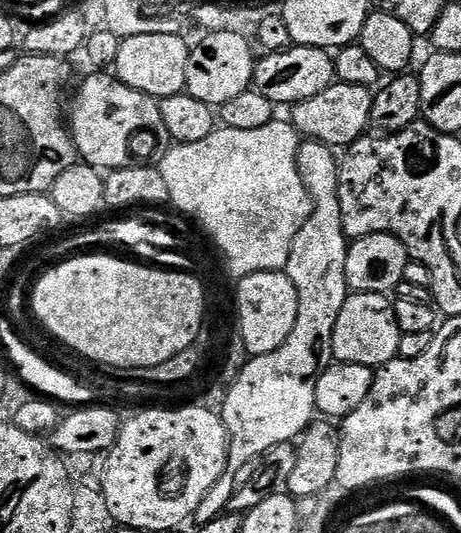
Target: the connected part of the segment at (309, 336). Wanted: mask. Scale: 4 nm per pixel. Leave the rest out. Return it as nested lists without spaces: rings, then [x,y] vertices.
[[[304,139],[296,154],[298,173],[314,200],[306,225],[294,237],[286,268],[298,293],[298,321],[294,321],[290,337],[274,353],[251,356],[229,389],[222,412],[228,430],[229,472],[242,469],[246,461],[260,459],[283,443],[299,439],[317,414],[318,377],[334,361],[334,321],[338,321],[338,313],[342,313],[342,305],[346,305],[350,294],[346,281],[350,241],[342,229],[342,205],[338,201],[340,168],[337,156],[332,155],[333,148],[319,139]]]

